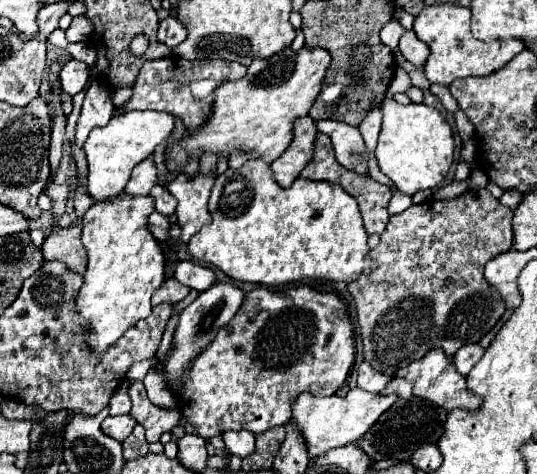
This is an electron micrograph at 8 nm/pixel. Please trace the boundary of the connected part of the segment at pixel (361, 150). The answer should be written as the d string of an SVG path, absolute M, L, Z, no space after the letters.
M333 119L315 121L315 127L317 131L327 133L331 137L335 151L339 151L339 163L343 167L367 175L367 149L357 127Z

